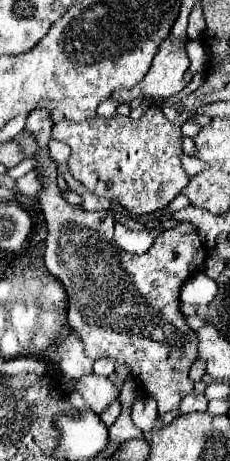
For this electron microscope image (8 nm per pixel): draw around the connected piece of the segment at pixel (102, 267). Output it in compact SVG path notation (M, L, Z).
M33 110L27 116L25 130L35 136L39 142L37 152L37 168L43 174L45 190L37 196L41 210L45 214L47 222L47 248L45 248L45 266L47 270L61 280L61 284L67 290L69 296L69 326L81 336L81 342L85 346L85 354L93 360L99 358L111 358L117 366L127 366L143 384L145 394L153 396L159 406L159 414L177 410L183 396L193 392L193 382L189 378L189 366L197 358L197 334L187 326L185 316L181 314L181 302L179 302L179 290L181 284L193 274L203 268L203 262L207 258L207 250L203 242L197 236L197 230L189 222L181 222L177 228L163 230L153 246L145 254L129 254L115 246L113 240L113 216L105 212L87 212L83 208L75 208L67 204L57 186L57 166L51 162L49 156L45 156L43 148L51 140L51 116L47 110Z

